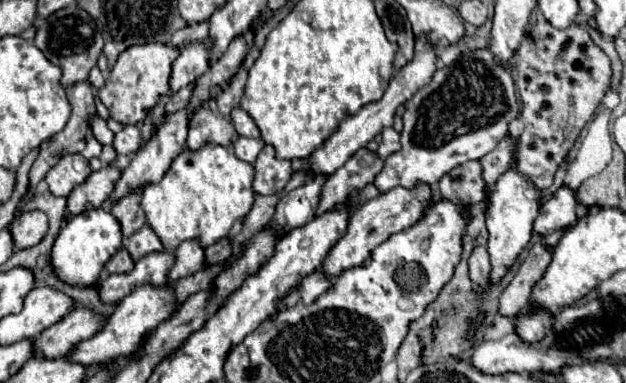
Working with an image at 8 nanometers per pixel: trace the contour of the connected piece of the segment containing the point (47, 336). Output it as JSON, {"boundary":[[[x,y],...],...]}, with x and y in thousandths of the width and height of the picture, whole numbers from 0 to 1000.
{"boundary":[[[120,802],[91,838],[85,854],[75,854],[53,885],[53,932],[94,937],[104,932],[126,890],[152,875],[165,849],[165,828],[152,822],[136,802]]]}

